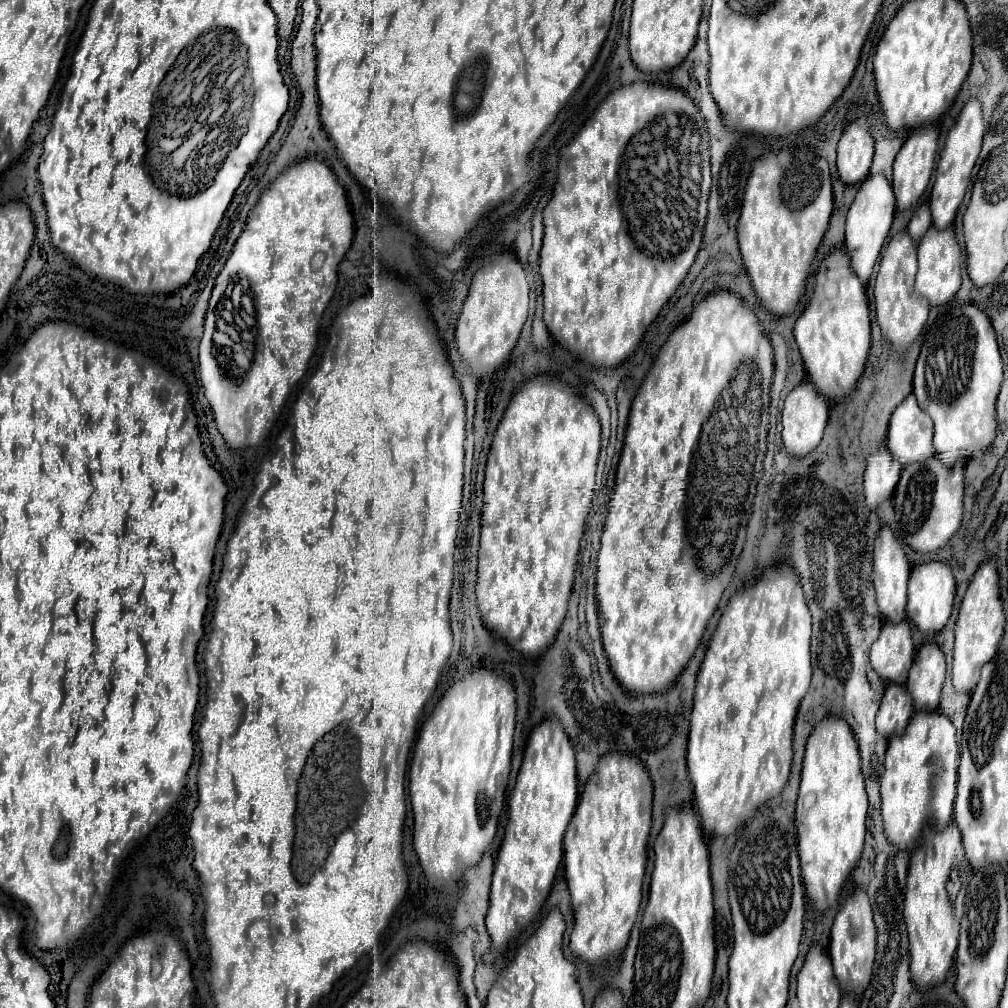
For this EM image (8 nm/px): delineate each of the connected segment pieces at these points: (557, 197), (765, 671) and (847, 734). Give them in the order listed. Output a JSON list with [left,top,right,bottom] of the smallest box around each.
[[539,82,711,368],[687,566,811,836],[795,716,867,912]]

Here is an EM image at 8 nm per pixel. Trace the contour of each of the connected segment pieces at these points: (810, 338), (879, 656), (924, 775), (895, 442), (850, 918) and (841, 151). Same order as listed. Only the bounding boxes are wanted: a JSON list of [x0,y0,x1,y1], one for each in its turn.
[[793,248,871,400],[871,620,915,684],[881,710,959,846],[887,394,935,466],[829,888,875,996],[837,118,873,184]]

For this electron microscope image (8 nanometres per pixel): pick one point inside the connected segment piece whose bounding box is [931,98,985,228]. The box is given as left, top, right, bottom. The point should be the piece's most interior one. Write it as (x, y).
(963, 144)

